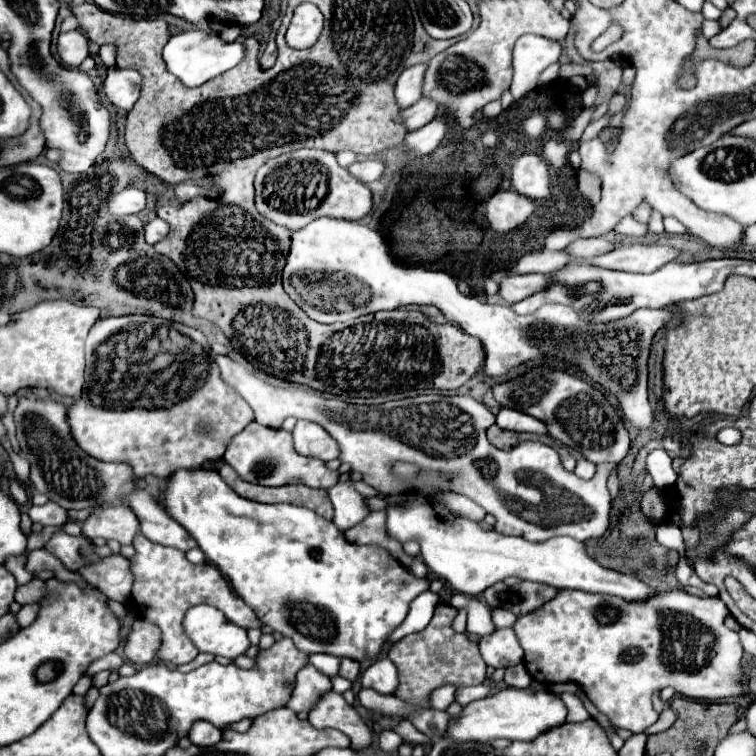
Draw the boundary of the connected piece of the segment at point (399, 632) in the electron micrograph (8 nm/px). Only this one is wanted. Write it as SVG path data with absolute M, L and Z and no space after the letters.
M423 591L419 597L413 599L411 607L409 607L409 615L405 617L405 621L387 637L387 643L397 643L401 637L409 635L409 633L417 633L421 629L425 629L433 617L435 605L439 603L437 593L433 591Z

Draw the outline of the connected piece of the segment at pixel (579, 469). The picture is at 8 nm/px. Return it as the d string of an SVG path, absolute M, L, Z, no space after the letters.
M579 459L577 465L575 465L575 473L581 477L581 479L589 479L593 473L595 473L595 465L585 461L585 459Z

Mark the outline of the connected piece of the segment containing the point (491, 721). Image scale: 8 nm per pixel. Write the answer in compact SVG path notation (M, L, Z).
M501 689L499 697L489 695L485 699L473 701L463 707L463 711L451 719L449 729L443 733L443 737L455 739L455 741L495 741L495 739L509 739L509 741L531 741L537 737L537 733L543 733L545 729L557 727L565 723L567 709L559 695L549 691L531 691L531 689Z

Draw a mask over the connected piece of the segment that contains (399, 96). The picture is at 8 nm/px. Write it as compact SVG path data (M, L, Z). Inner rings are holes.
M415 65L405 69L395 85L395 101L401 109L407 109L409 105L417 103L421 99L421 81L423 81L423 73L425 73L427 65Z

